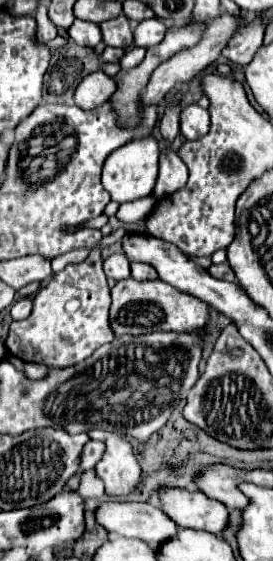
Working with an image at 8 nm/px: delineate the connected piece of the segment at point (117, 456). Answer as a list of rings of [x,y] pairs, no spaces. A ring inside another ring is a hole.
[[[91,429],[91,439],[105,443],[105,453],[95,465],[97,477],[105,483],[109,495],[125,495],[141,481],[141,467],[133,455],[131,445],[111,431]]]

